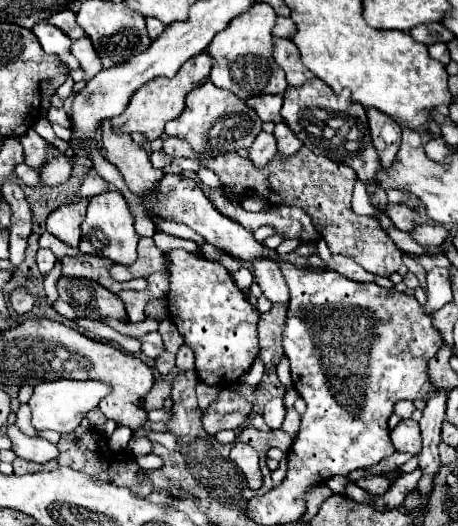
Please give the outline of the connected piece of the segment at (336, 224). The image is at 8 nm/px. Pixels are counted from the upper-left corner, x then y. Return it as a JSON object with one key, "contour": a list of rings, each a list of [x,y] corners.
{"contour":[[[180,138],[164,140],[162,150],[174,158],[184,156],[184,158],[200,160],[202,166],[206,166],[208,170],[212,170],[214,174],[220,176],[224,186],[242,184],[248,192],[262,196],[264,200],[268,200],[274,206],[286,204],[286,206],[304,208],[308,212],[308,216],[312,218],[316,232],[330,246],[332,254],[350,256],[364,270],[368,270],[376,276],[388,278],[402,266],[402,252],[394,246],[394,242],[380,228],[380,224],[376,220],[372,220],[370,216],[358,216],[352,210],[350,200],[352,200],[352,188],[356,182],[356,172],[350,170],[346,164],[338,164],[324,156],[316,156],[306,146],[302,146],[294,156],[288,156],[288,158],[282,158],[280,154],[276,154],[262,170],[258,170],[248,158],[240,158],[236,152],[228,152],[224,156],[204,160],[186,144],[186,140],[180,140]]]}

